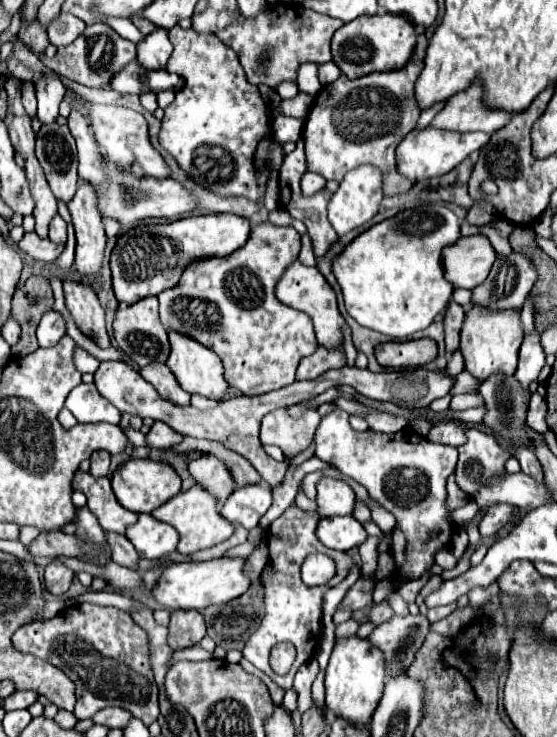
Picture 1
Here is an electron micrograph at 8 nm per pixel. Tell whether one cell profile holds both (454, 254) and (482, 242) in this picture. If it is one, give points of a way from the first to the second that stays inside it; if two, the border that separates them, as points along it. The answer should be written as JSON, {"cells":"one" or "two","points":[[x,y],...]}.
{"cells":"one","points":[[467,255]]}

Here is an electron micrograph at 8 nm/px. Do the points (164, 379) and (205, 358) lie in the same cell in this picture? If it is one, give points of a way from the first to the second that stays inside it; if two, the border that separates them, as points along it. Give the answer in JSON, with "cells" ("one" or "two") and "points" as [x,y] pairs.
{"cells":"two","points":[[166,363],[168,368],[175,374],[176,380],[179,381],[181,387],[190,394]]}

